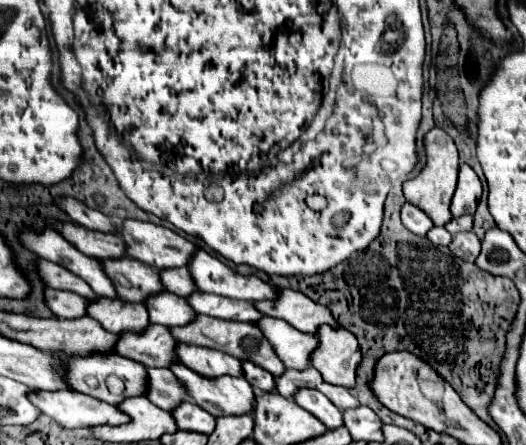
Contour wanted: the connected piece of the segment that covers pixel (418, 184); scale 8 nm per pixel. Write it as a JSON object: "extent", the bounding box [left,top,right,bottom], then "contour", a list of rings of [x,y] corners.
{"extent":[404,127,458,227],"contour":[[[434,127],[426,135],[424,147],[426,147],[426,157],[428,157],[426,167],[420,171],[418,177],[404,183],[404,197],[406,201],[420,207],[432,219],[436,227],[444,227],[452,219],[448,207],[450,207],[450,201],[456,189],[456,179],[458,179],[458,149],[452,137],[442,127]]]}

